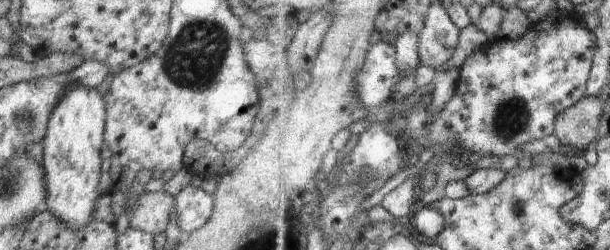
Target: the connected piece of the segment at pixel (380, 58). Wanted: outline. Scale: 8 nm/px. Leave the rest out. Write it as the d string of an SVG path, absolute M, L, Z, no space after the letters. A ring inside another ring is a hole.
M376 38L356 81L360 99L367 108L378 107L392 99L394 87L402 78L397 64L397 46Z

